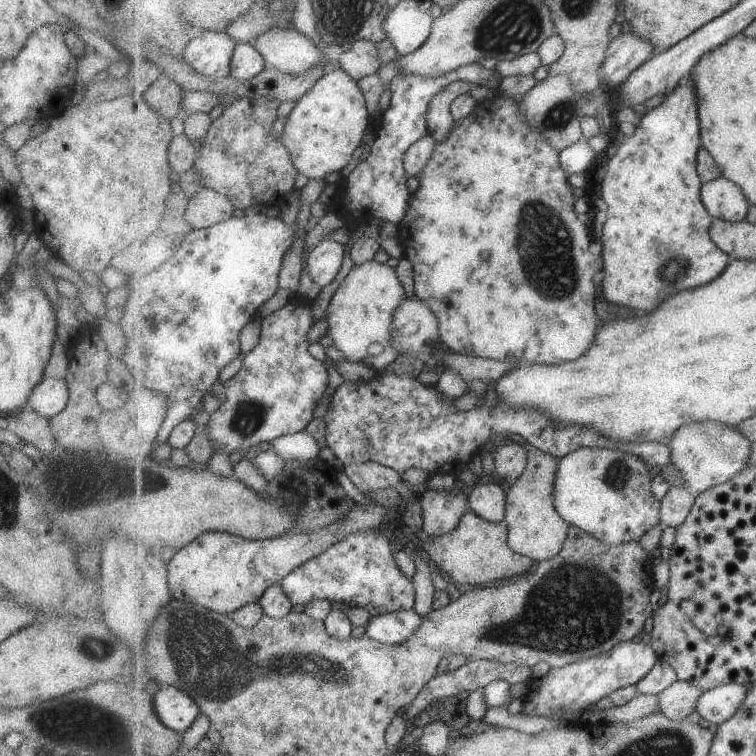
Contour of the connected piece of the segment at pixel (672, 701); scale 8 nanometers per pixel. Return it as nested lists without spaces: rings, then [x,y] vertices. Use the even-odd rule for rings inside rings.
[[[675,681],[667,690],[658,694],[659,710],[665,716],[678,721],[688,720],[697,708],[697,700],[703,696],[701,688],[685,681]]]

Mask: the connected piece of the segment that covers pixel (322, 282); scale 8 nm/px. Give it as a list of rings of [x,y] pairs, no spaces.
[[[326,238],[307,255],[308,276],[320,288],[331,284],[341,270],[345,260],[345,246],[335,242],[333,238]]]

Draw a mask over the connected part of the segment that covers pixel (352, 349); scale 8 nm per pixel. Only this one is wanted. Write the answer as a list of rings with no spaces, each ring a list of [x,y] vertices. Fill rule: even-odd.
[[[373,260],[354,265],[334,292],[325,317],[328,319],[326,334],[333,340],[349,362],[363,362],[376,372],[385,370],[397,360],[399,348],[395,348],[394,324],[397,308],[407,300],[404,283],[399,282],[396,267]],[[382,344],[381,354],[371,356],[371,346]]]

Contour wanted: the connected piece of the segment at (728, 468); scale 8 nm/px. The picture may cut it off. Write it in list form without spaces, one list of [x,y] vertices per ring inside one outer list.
[[[713,420],[681,425],[668,445],[671,446],[673,465],[679,468],[689,492],[696,495],[731,480],[749,468],[749,458],[753,454],[753,441],[745,438],[745,434],[736,427]]]

